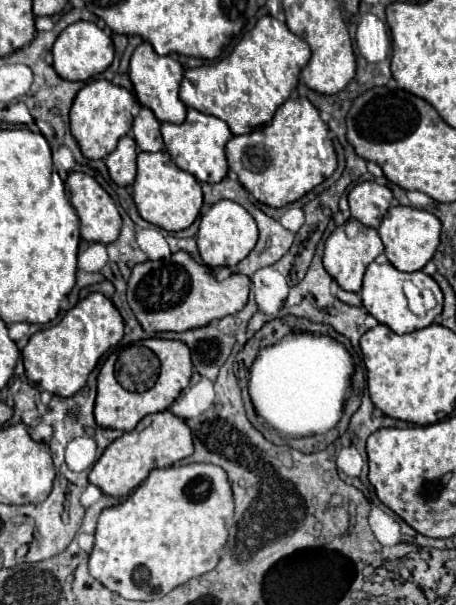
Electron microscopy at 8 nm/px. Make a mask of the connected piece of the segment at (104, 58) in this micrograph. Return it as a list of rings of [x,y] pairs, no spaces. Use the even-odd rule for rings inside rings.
[[[76,21],[72,25],[68,25],[56,39],[54,47],[52,47],[52,67],[56,69],[56,73],[62,79],[68,81],[88,81],[90,77],[102,73],[114,59],[114,45],[112,39],[96,27],[96,23],[92,21]]]

